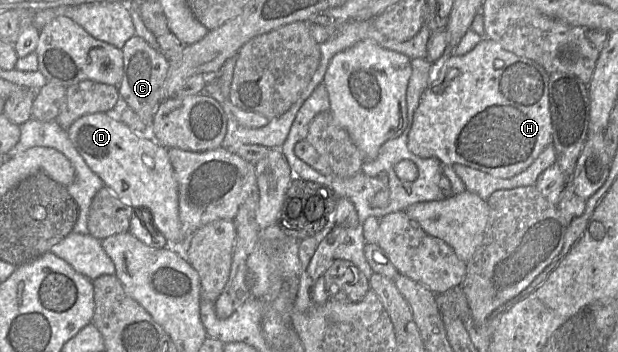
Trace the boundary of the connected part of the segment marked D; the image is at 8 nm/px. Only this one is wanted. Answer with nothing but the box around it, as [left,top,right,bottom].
[67,113,188,260]

